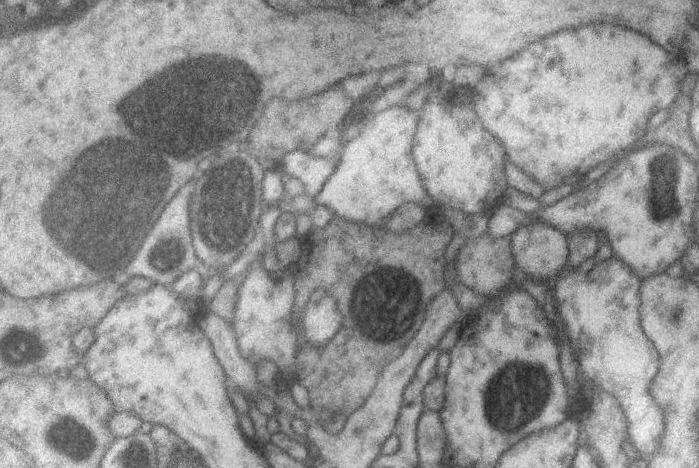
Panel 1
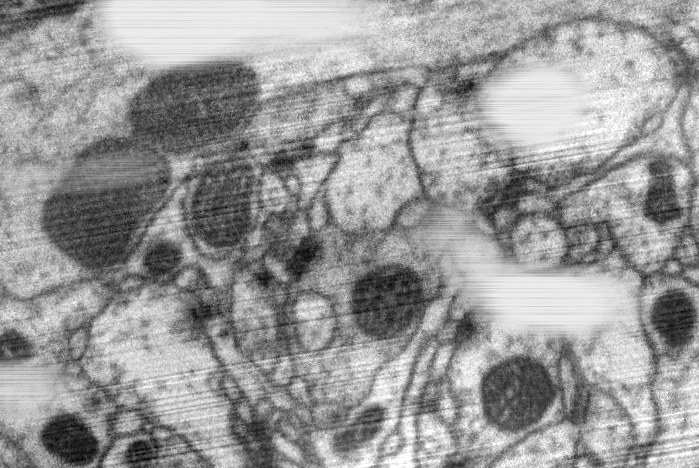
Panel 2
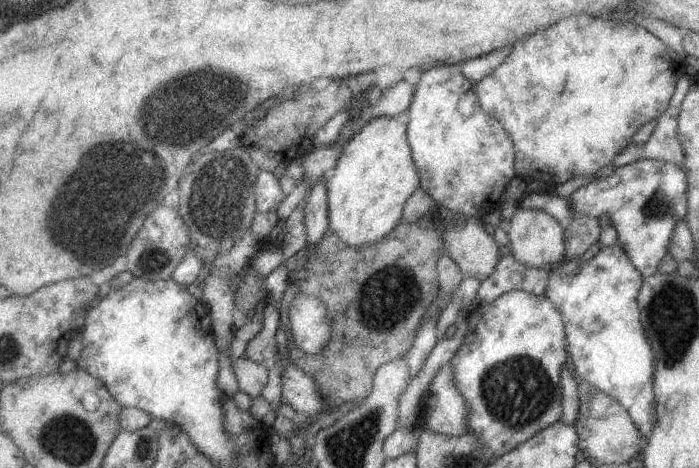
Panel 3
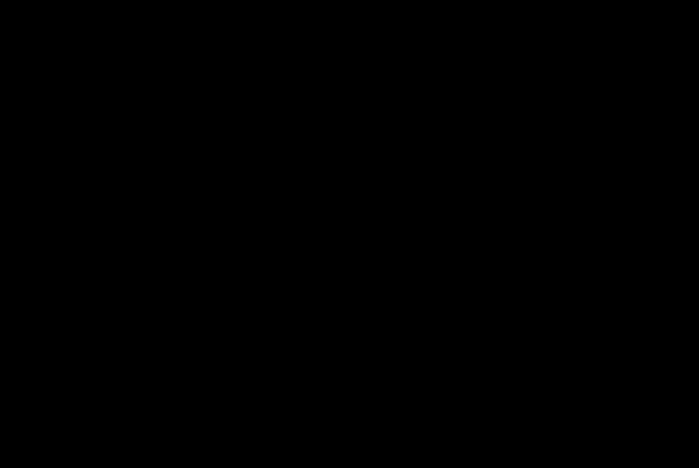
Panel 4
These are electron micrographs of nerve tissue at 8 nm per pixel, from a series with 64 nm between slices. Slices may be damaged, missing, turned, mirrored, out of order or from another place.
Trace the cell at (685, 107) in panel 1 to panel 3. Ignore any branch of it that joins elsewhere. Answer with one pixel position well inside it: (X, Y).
(664, 145)

